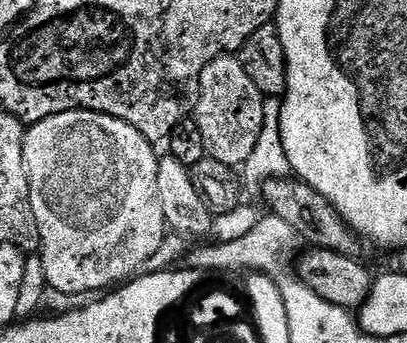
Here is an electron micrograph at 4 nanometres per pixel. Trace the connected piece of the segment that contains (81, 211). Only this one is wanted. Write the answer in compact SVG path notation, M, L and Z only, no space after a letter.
M93 110L62 112L31 123L25 129L24 163L30 184L30 204L40 233L38 255L51 289L81 296L107 291L143 271L151 258L163 251L160 249L164 246L166 223L162 204L158 204L160 158L156 150L138 128Z

